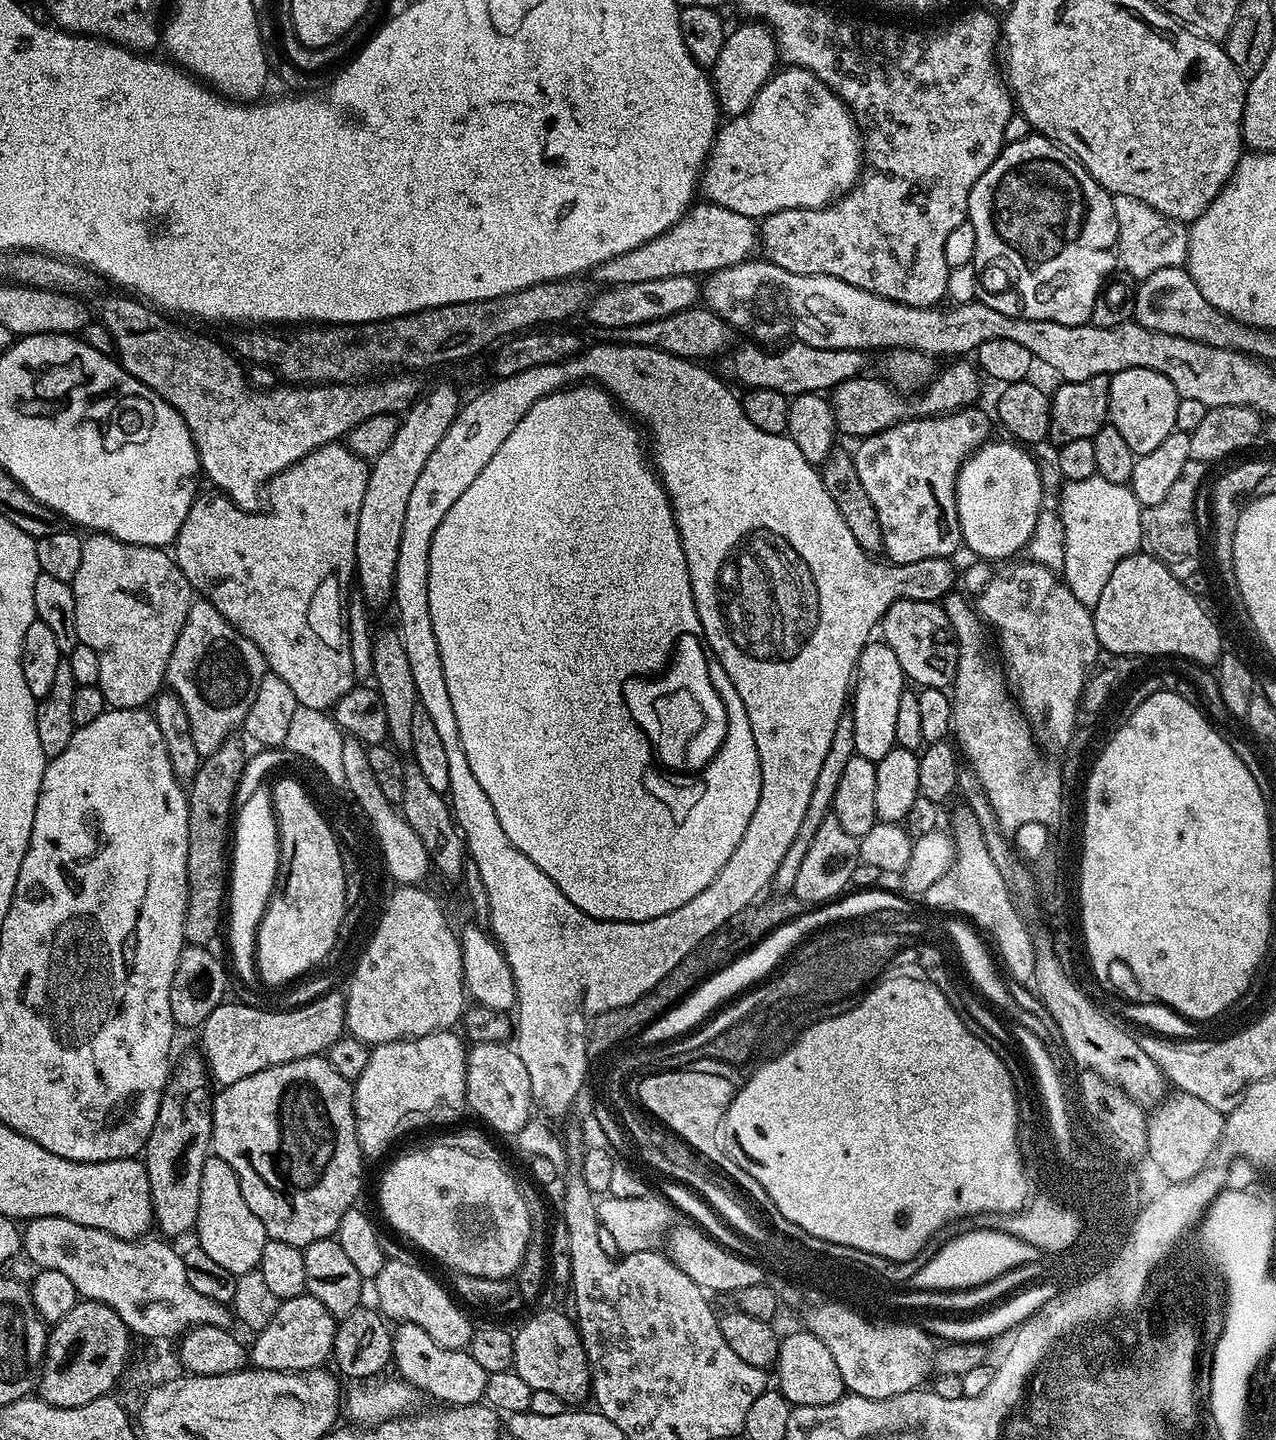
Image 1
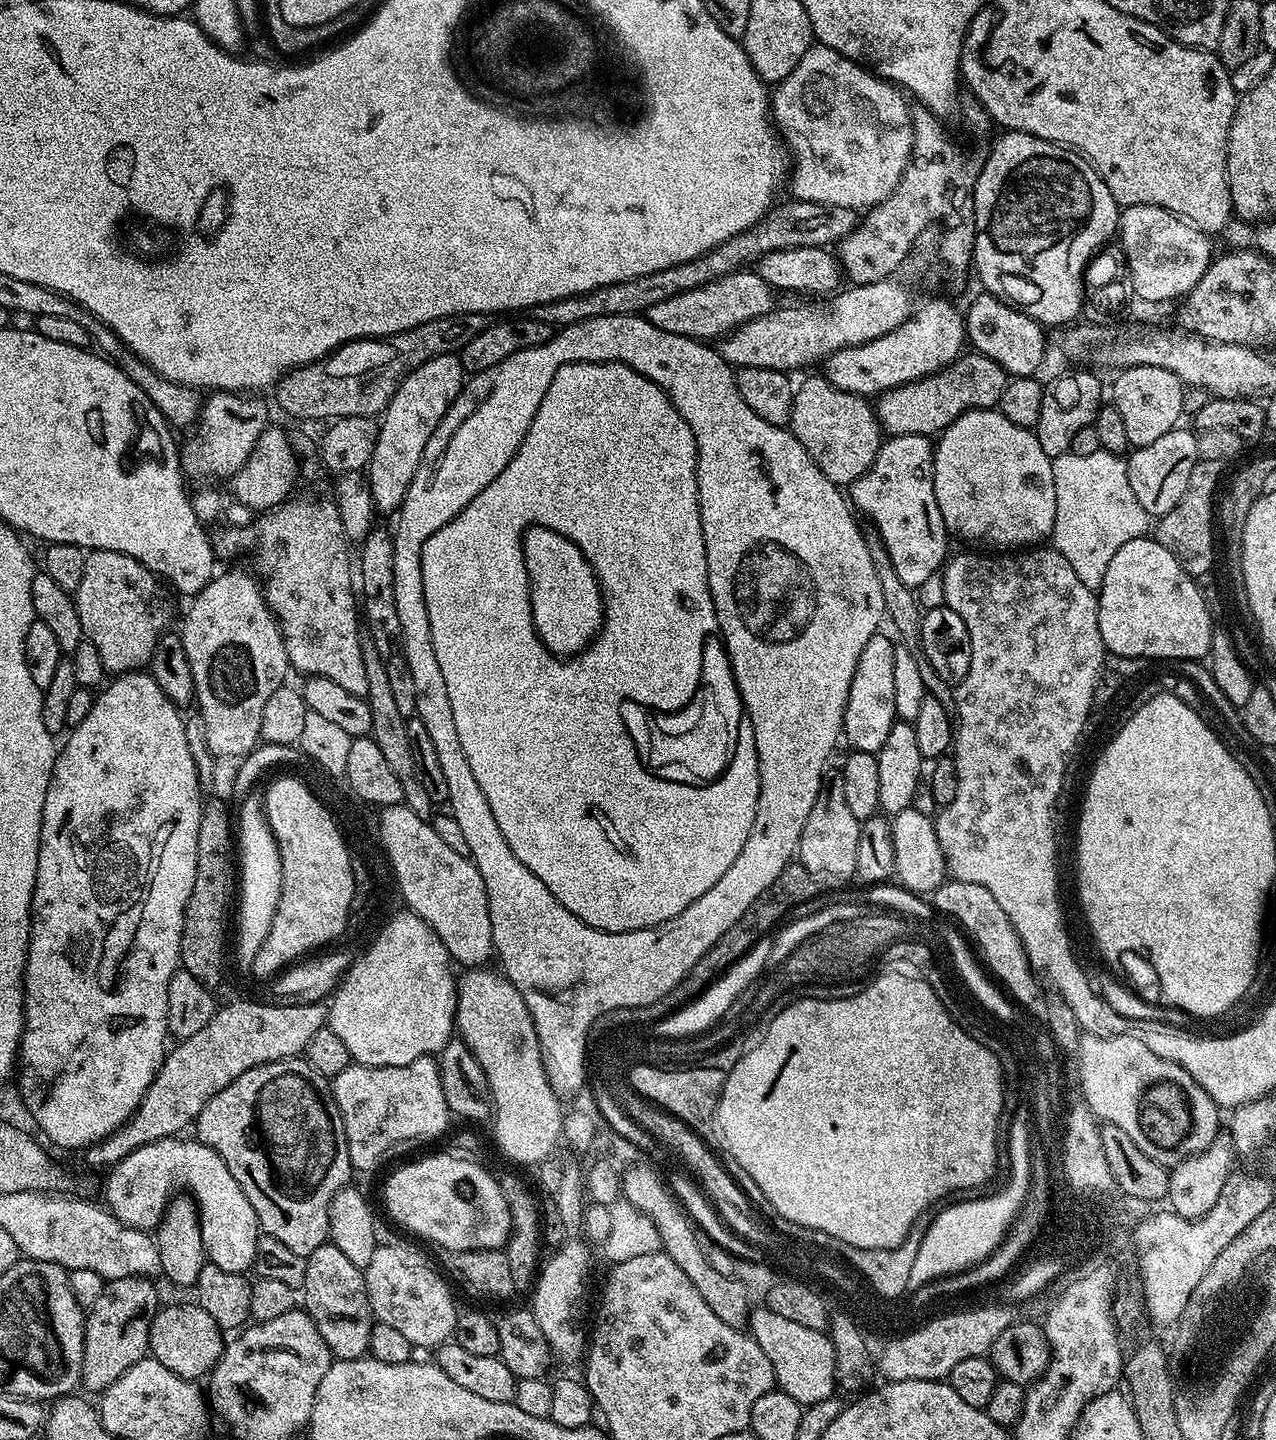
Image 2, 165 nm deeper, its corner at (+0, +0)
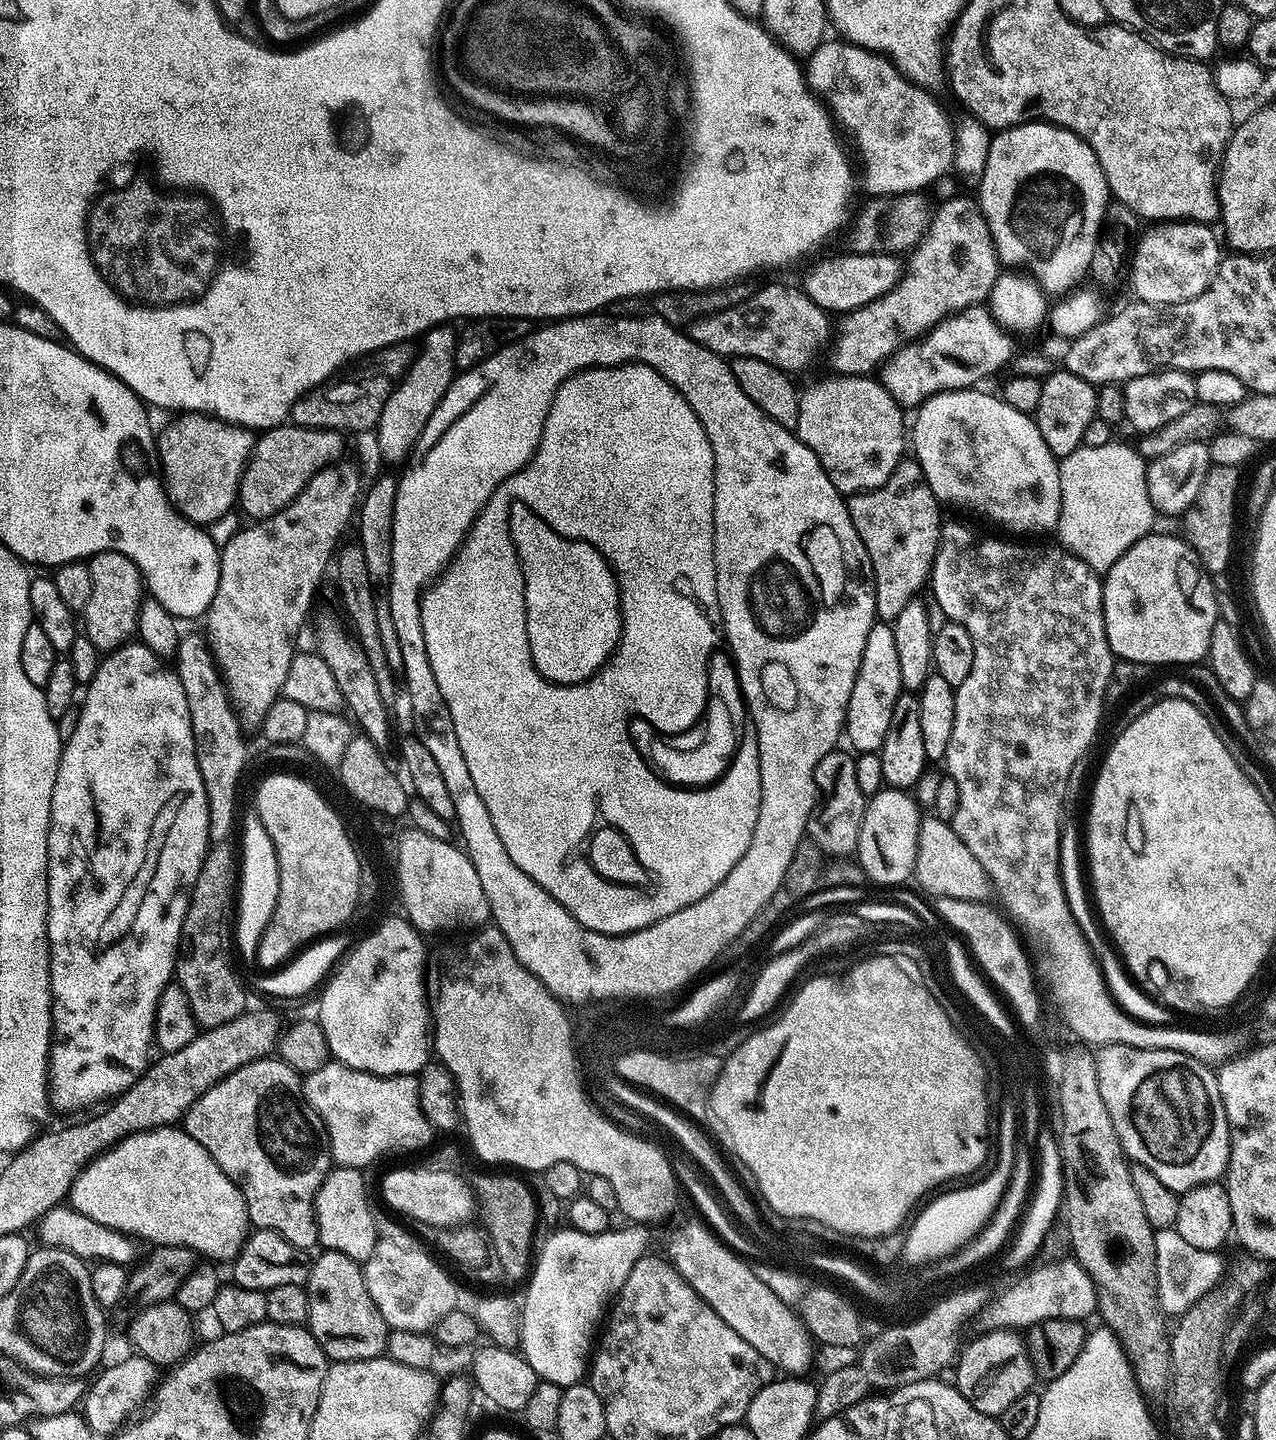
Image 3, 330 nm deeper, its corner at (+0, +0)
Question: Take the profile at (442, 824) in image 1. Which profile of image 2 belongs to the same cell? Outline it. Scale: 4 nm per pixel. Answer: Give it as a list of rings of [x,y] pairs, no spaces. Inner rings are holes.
[[[367,638],[361,639],[362,662],[366,662],[366,686],[368,687],[367,702],[370,706],[370,718],[372,719],[372,731],[370,733],[374,742],[382,749],[382,755],[394,774],[398,774],[398,782],[402,782],[403,803],[407,811],[414,816],[431,817],[434,805],[430,794],[418,782],[418,770],[414,770],[414,758],[410,755],[410,737],[407,736],[408,720],[398,711],[390,691],[390,681],[386,679],[386,670],[382,667],[382,658],[378,658],[378,650],[374,650],[374,642]]]

